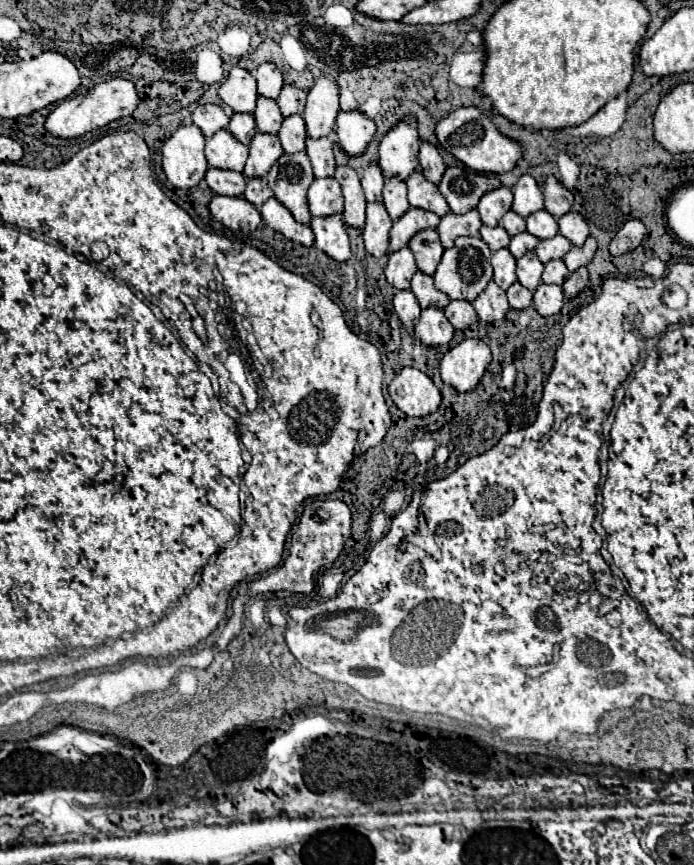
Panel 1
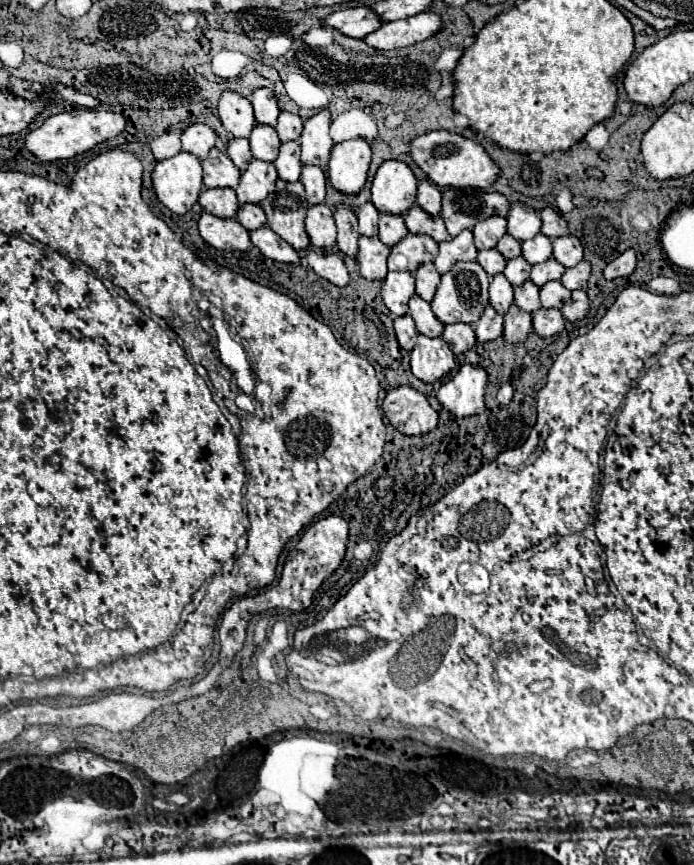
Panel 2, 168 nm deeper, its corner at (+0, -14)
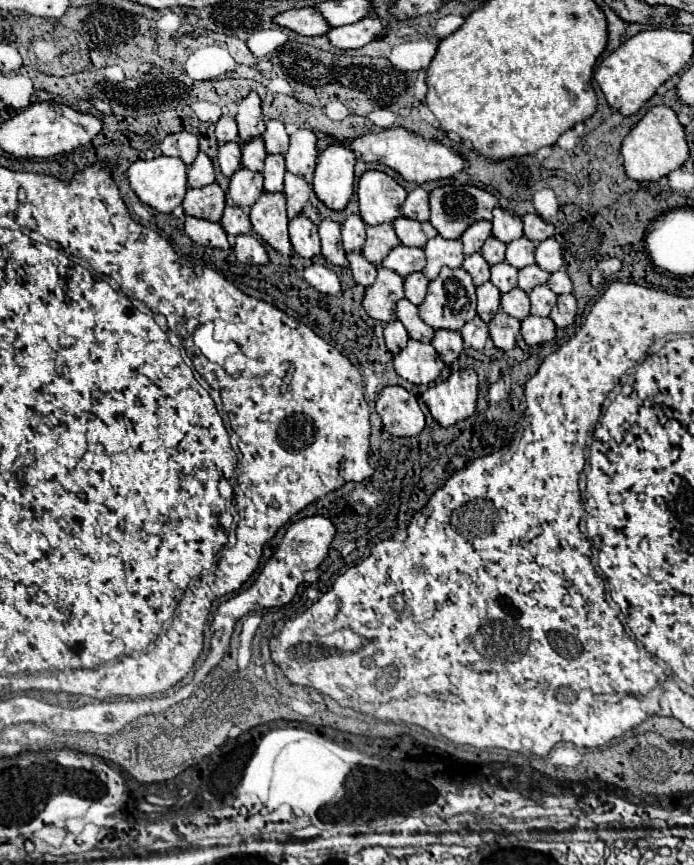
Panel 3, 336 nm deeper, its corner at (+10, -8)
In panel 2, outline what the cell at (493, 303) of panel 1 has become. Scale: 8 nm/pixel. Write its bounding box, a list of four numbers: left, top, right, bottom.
[473,306,503,342]

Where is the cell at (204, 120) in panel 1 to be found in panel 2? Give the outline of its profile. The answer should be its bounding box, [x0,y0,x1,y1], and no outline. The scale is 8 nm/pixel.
[181,124,217,160]

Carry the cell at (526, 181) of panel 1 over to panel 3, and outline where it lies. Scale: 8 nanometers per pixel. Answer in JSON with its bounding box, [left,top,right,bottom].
[493,206,523,242]

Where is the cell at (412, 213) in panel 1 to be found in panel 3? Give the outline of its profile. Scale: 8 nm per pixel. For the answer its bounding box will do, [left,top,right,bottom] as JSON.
[381,244,425,276]

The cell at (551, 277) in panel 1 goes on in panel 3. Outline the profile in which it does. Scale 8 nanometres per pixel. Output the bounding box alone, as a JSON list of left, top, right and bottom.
[529,284,557,316]

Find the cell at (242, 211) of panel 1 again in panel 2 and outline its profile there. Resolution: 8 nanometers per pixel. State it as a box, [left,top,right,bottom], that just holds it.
[199,212,251,250]

